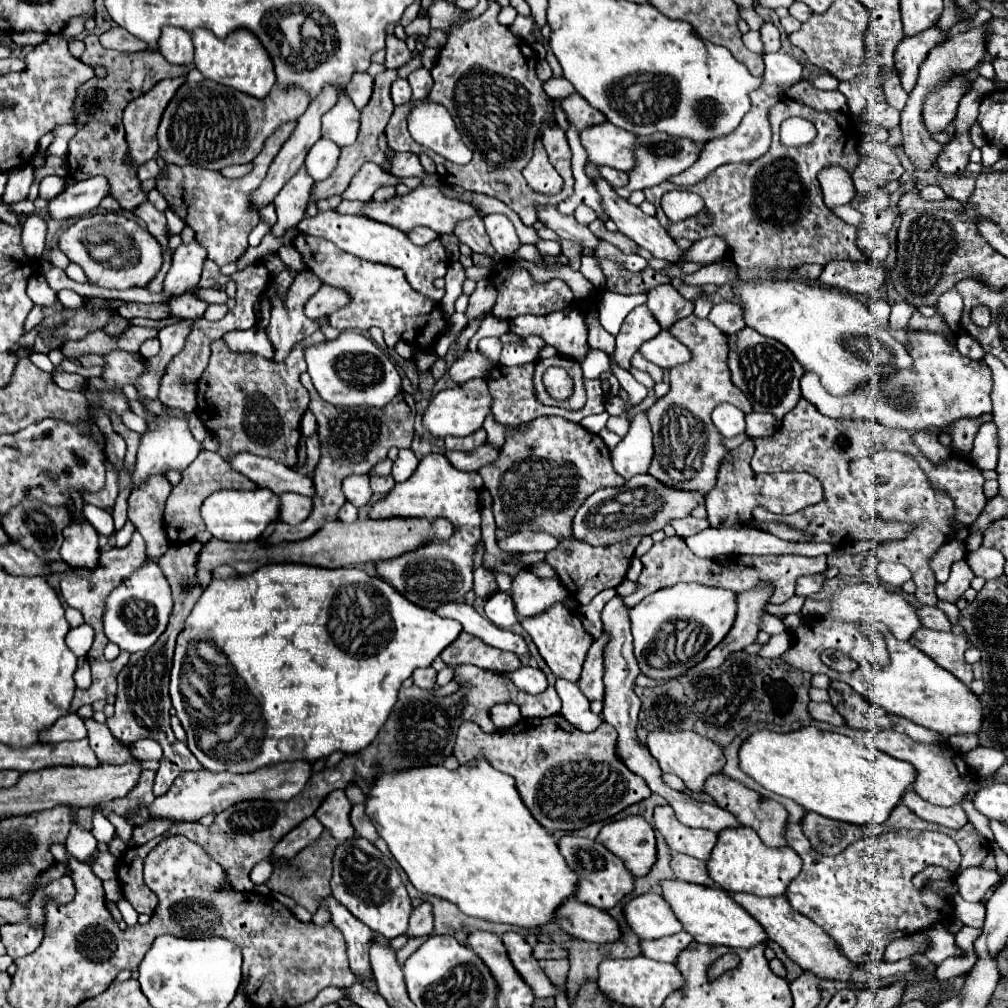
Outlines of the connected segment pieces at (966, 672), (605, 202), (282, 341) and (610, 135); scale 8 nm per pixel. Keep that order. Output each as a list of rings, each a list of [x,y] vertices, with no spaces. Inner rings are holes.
[[[924,627],[920,629],[920,633],[914,633],[914,637],[908,643],[918,647],[922,653],[926,653],[940,667],[950,671],[964,685],[972,683],[972,665],[968,665],[964,659],[964,651],[968,649],[968,639],[964,635],[936,633]]]
[[[596,179],[594,185],[596,185],[598,193],[602,195],[602,207],[606,209],[606,213],[610,215],[610,219],[618,225],[618,231],[620,231],[620,233],[624,233],[628,239],[632,239],[638,247],[644,247],[646,251],[650,251],[652,257],[656,257],[656,259],[664,259],[664,261],[668,261],[668,263],[672,263],[672,265],[680,265],[680,263],[684,261],[684,251],[678,249],[676,241],[674,241],[674,239],[670,237],[670,233],[658,223],[656,217],[648,217],[648,215],[644,215],[636,205],[630,205],[626,199],[616,197],[616,193],[614,193],[612,185],[608,185],[608,181]]]
[[[304,271],[304,273],[298,273],[294,277],[292,285],[288,287],[288,291],[284,295],[276,293],[274,281],[270,281],[270,285],[266,287],[266,295],[270,297],[270,303],[272,303],[272,319],[270,319],[270,325],[266,327],[266,333],[268,333],[268,337],[270,337],[270,341],[272,341],[274,349],[276,349],[274,361],[284,361],[286,355],[292,351],[292,347],[296,343],[300,343],[302,339],[310,337],[314,331],[320,329],[312,319],[308,319],[304,315],[304,303],[320,289],[320,285],[322,285],[322,281],[312,271]]]
[[[612,123],[596,125],[594,129],[586,129],[582,135],[582,145],[588,153],[588,159],[596,165],[608,165],[618,171],[632,171],[634,161],[634,147],[636,147],[636,135],[628,133],[626,129],[620,129]]]

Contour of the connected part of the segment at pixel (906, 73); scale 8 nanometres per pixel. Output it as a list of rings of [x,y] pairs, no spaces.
[[[936,27],[926,29],[924,33],[918,33],[916,37],[904,37],[902,43],[896,47],[896,71],[900,75],[900,83],[906,93],[910,93],[916,87],[918,81],[918,69],[926,61],[932,47],[936,47],[940,41],[940,31]]]

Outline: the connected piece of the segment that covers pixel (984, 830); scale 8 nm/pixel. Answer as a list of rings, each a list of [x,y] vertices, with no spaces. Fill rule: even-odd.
[[[968,797],[968,801],[966,801],[962,807],[964,807],[964,811],[968,813],[970,823],[976,827],[976,831],[978,831],[980,835],[984,835],[990,843],[994,843],[994,835],[992,835],[992,831],[990,831],[990,821],[988,821],[988,817],[984,817],[982,813],[978,813],[978,811],[972,807],[972,797]]]

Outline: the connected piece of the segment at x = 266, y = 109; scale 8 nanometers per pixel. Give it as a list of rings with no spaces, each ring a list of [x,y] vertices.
[[[208,79],[202,83],[186,83],[162,115],[158,127],[160,157],[168,165],[196,165],[216,171],[228,165],[250,163],[276,127],[286,121],[296,121],[308,103],[310,95],[298,85],[276,85],[268,97],[256,99]]]

